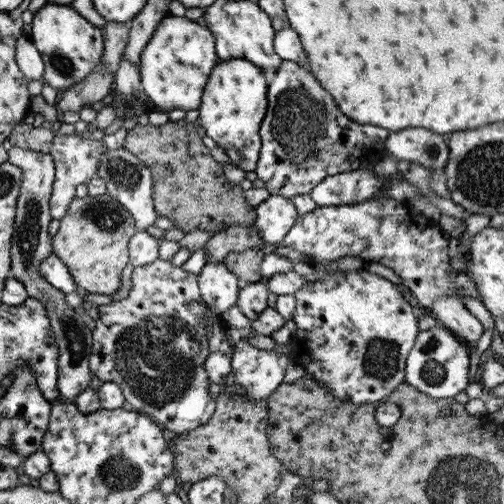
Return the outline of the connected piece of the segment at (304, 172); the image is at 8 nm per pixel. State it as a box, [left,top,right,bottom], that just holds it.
[255,61,388,199]

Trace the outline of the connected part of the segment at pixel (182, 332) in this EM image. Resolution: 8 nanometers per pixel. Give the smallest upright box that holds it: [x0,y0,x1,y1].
[89,258,215,435]

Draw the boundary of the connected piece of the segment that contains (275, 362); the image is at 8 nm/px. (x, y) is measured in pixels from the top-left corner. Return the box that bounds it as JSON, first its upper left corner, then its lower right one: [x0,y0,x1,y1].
[231,338,285,405]

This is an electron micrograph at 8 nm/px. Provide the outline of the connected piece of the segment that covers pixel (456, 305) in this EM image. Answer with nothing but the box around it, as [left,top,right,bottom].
[429,296,484,353]

